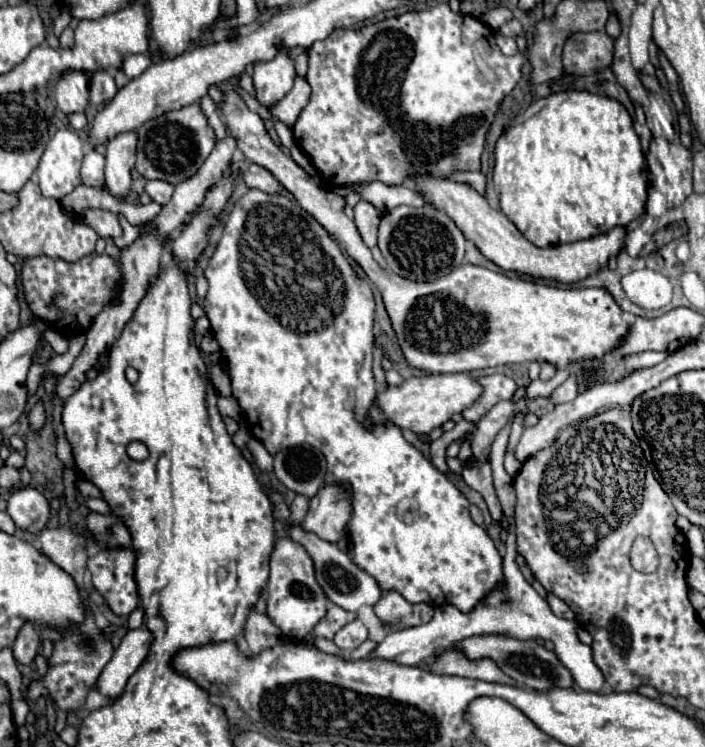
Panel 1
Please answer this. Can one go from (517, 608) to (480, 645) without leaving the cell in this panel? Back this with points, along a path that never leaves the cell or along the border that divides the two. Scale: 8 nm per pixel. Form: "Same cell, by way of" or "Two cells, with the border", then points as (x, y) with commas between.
Two cells, with the border (449, 650), (450, 645), (453, 645), (456, 641), (462, 641), (466, 637), (476, 635), (509, 635), (516, 639), (542, 641)

